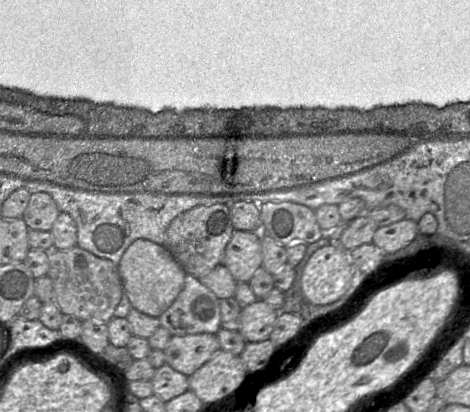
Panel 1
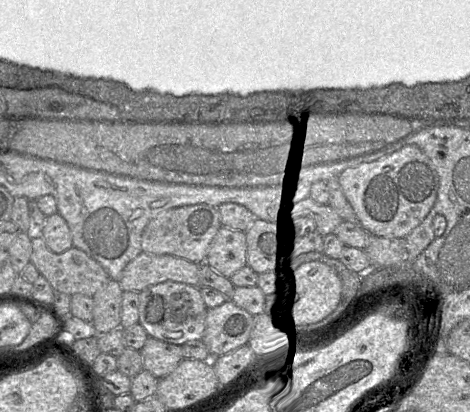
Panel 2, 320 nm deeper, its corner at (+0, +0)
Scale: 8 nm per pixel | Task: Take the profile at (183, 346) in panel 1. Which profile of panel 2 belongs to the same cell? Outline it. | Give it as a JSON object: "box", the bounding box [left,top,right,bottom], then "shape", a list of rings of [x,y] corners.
{"box":[140,337,183,379],"shape":[[[148,337],[140,350],[143,369],[160,379],[173,371],[183,359],[182,345]]]}

